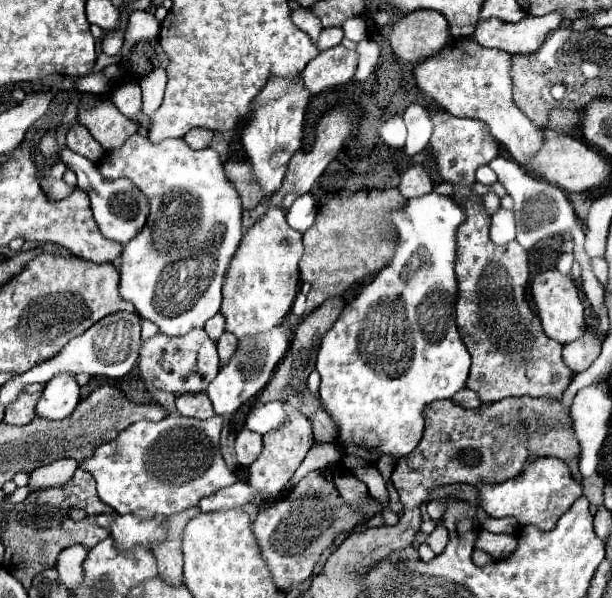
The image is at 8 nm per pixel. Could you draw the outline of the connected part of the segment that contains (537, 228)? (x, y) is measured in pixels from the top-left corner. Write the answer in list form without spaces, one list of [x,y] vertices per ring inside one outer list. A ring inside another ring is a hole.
[[[496,157],[490,163],[490,169],[498,175],[498,181],[506,187],[508,195],[514,199],[514,215],[516,215],[516,241],[524,247],[530,249],[534,243],[548,235],[556,233],[572,233],[582,237],[582,227],[578,223],[578,217],[574,217],[574,209],[568,201],[568,197],[554,185],[546,183],[544,179],[536,179],[526,173],[526,169],[512,159]]]

